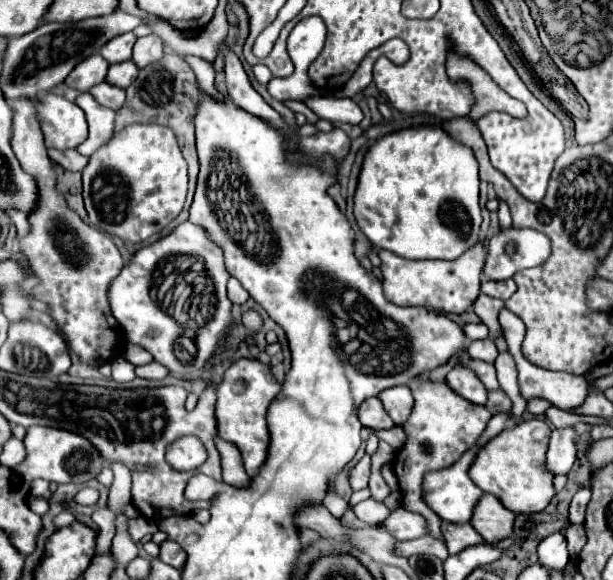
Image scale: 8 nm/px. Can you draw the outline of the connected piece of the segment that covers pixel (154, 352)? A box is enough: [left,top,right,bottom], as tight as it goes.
[109,220,233,374]

